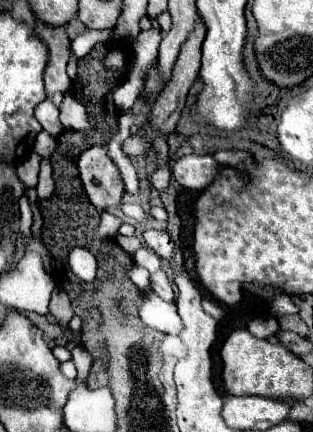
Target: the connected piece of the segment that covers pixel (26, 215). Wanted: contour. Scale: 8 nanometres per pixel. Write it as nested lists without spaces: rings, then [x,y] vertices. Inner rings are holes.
[[[24,192],[24,196],[20,198],[20,232],[22,232],[24,236],[28,236],[30,226],[32,226],[32,208],[30,208],[28,194]]]

